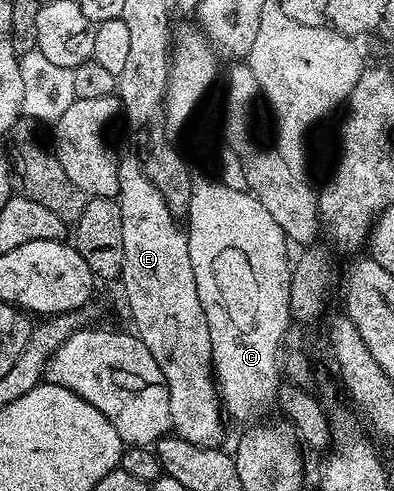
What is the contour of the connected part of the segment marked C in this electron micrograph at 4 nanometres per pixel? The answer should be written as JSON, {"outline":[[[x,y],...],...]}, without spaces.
{"outline":[[[211,179],[211,181],[196,180],[191,186],[191,202],[187,208],[187,215],[185,221],[185,232],[187,235],[187,242],[189,243],[189,263],[193,263],[193,275],[197,279],[197,295],[201,299],[201,307],[205,311],[205,319],[209,323],[209,339],[213,343],[213,355],[211,356],[211,363],[215,366],[215,380],[219,386],[219,396],[221,398],[222,408],[225,410],[226,416],[231,417],[235,421],[251,421],[247,423],[255,423],[263,417],[267,412],[276,408],[278,387],[281,382],[281,350],[284,348],[285,342],[283,340],[287,337],[287,328],[290,327],[291,321],[293,322],[293,314],[291,312],[291,271],[293,268],[292,258],[287,258],[287,248],[289,242],[286,235],[281,231],[281,227],[277,227],[277,222],[273,220],[273,215],[269,215],[269,211],[265,211],[265,207],[261,207],[261,203],[255,197],[254,193],[250,191],[233,191],[233,187],[227,187],[225,183],[221,183],[218,179]]]}

